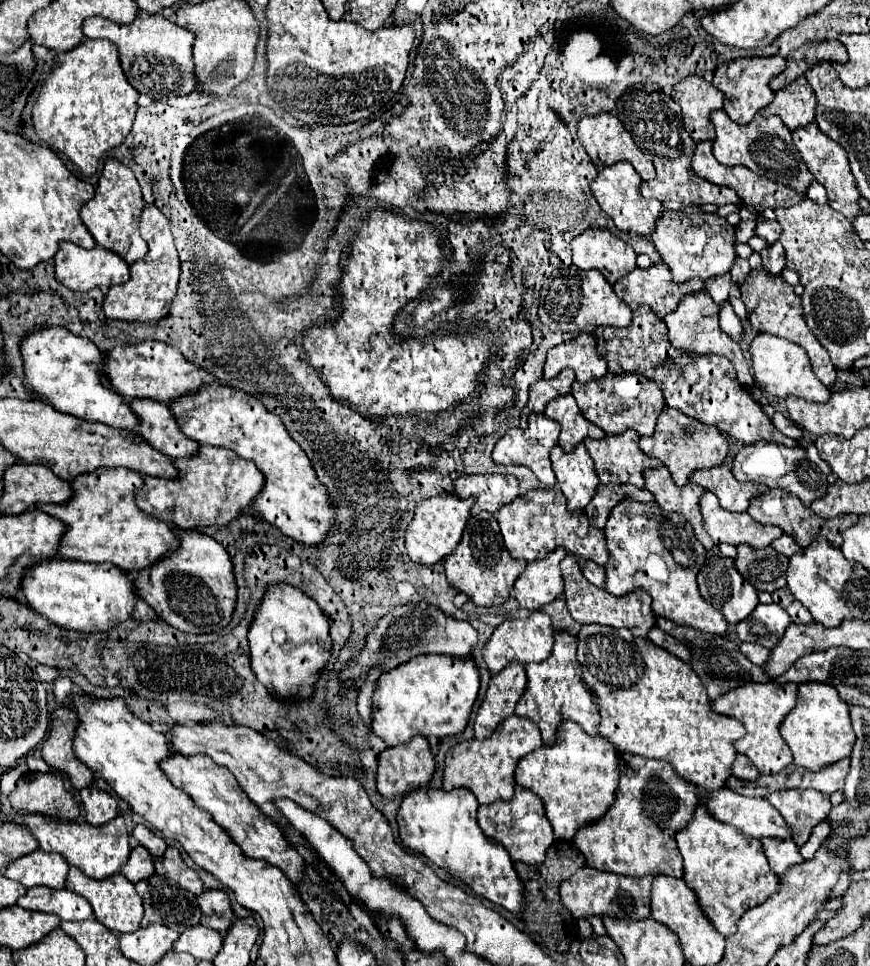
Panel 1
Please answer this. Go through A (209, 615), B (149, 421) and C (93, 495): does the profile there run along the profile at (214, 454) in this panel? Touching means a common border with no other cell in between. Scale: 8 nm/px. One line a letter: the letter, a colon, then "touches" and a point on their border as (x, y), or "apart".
A: touches (188, 529)
B: touches (190, 455)
C: touches (163, 518)

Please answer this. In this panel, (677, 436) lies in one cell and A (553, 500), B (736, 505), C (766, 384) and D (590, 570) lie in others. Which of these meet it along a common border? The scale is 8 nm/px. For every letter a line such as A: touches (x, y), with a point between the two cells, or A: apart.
A: apart
B: touches (704, 468)
C: apart
D: apart

